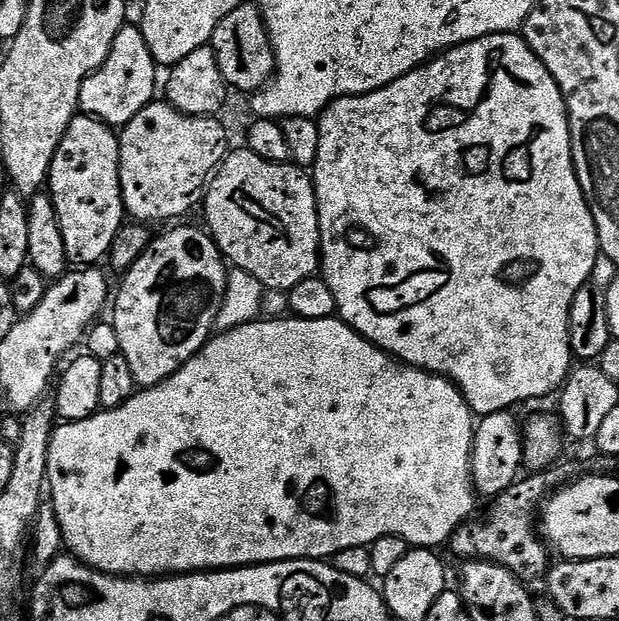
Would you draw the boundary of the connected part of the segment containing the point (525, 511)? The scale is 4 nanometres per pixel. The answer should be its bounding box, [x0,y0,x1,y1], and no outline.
[450,465,578,580]

